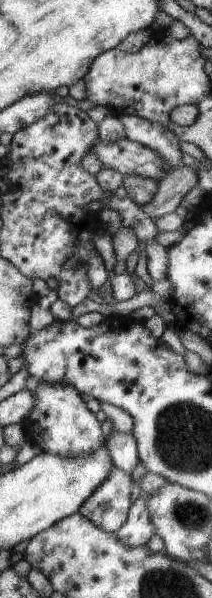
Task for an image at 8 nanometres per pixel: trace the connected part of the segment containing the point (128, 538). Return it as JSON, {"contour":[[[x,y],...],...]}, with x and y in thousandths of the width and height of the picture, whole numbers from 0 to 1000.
{"contour":[[[670,826],[608,846],[585,876],[538,893],[599,915],[679,913],[731,891],[693,851],[698,826]]]}

